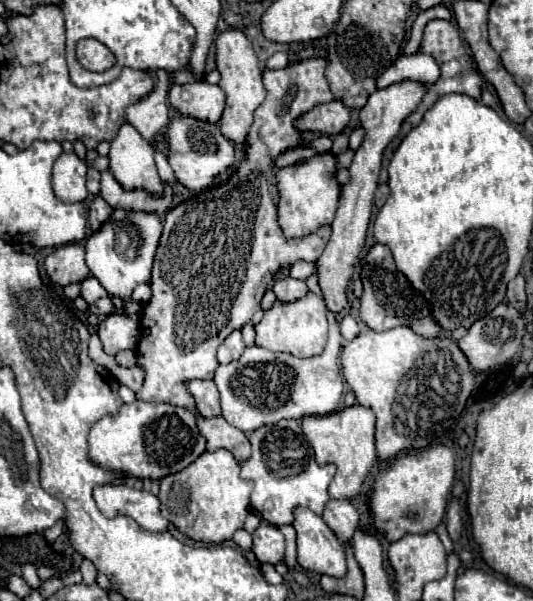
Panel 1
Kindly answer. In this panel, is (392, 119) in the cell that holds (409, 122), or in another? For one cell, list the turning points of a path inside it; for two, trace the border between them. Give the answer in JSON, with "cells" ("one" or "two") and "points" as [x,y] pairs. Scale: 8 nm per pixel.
{"cells":"two","points":[[379,184],[383,152],[392,142],[392,139],[400,132],[404,119],[416,110],[418,103],[422,101],[426,94],[427,86]]}

